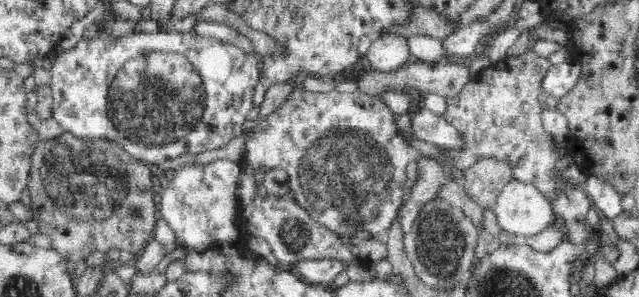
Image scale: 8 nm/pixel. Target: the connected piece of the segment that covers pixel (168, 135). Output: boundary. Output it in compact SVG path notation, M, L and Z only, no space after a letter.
M103 24L101 34L80 41L71 49L63 51L52 60L51 80L49 88L53 97L52 116L63 126L63 131L70 132L80 138L107 139L117 143L131 158L155 166L165 160L174 160L179 156L194 156L207 150L216 150L229 143L232 139L243 134L244 122L247 115L253 110L253 94L256 84L261 79L260 58L252 53L244 52L234 43L222 41L212 34L198 35L194 30L190 32L166 32L162 28L154 34L126 34L114 36L110 27Z

